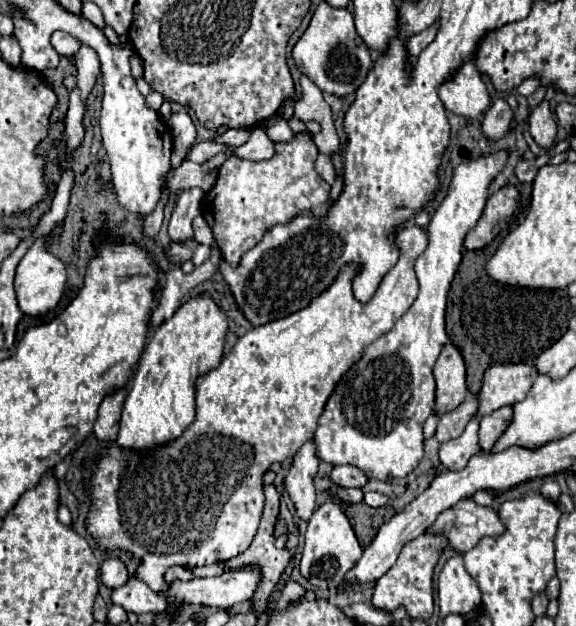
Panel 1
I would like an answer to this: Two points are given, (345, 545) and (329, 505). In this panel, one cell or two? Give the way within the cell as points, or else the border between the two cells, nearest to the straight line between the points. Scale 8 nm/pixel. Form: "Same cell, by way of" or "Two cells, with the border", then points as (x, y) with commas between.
Same cell, by way of (334, 510)

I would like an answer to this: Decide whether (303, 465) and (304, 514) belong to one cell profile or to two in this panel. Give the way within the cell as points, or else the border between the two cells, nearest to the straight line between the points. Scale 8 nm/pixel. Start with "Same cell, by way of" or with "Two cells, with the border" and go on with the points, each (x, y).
Same cell, by way of (307, 497)

